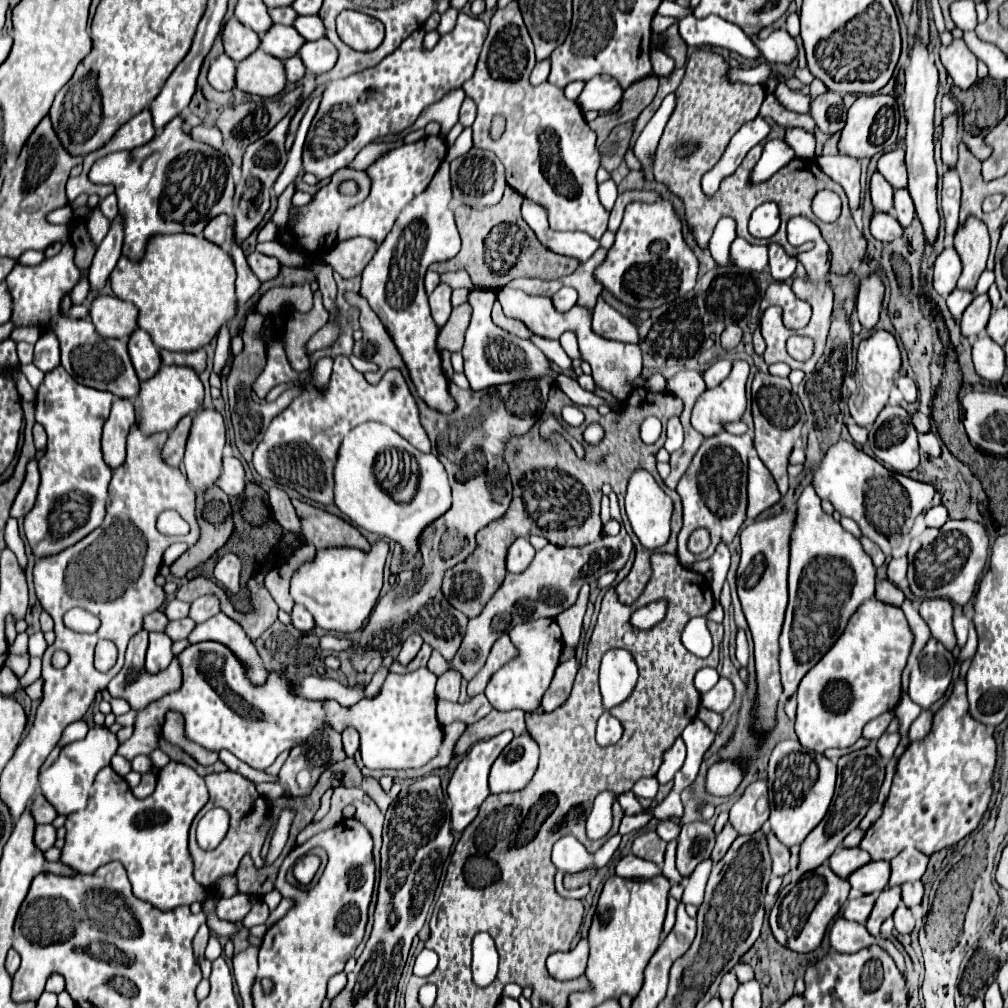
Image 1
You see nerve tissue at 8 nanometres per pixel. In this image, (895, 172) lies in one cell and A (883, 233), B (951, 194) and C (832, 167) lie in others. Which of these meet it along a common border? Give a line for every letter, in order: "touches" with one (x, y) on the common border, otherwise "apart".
A: apart
B: apart
C: apart

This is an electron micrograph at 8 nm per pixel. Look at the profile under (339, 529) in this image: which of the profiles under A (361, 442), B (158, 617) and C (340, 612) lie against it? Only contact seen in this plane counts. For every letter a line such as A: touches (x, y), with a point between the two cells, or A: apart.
A: touches (352, 523)
B: apart
C: touches (346, 546)

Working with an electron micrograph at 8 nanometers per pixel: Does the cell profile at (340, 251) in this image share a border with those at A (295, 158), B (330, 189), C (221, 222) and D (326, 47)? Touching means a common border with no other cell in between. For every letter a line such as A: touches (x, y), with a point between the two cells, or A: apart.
A: apart
B: touches (329, 248)
C: apart
D: apart

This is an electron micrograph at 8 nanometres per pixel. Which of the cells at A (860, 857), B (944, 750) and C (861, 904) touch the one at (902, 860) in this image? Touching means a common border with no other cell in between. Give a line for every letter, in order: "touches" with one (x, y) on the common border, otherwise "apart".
A: apart
B: touches (908, 847)
C: apart

